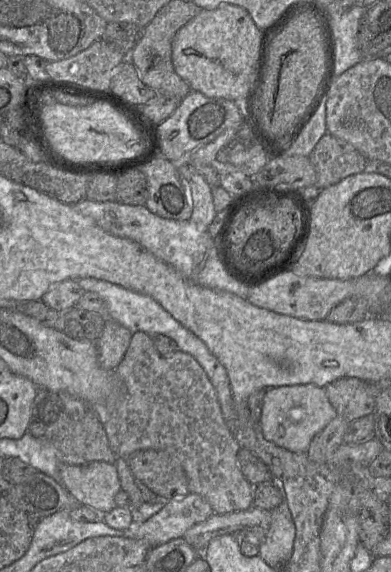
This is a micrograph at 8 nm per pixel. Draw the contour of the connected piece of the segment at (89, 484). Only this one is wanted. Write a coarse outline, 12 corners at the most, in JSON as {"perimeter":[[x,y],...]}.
{"perimeter":[[63,465],[59,481],[105,513],[121,491],[116,466]]}

